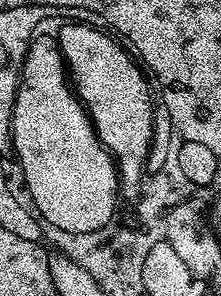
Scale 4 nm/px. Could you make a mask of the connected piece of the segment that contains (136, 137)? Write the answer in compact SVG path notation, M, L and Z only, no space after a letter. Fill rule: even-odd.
M65 23L61 33L56 34L61 44L61 53L65 56L67 76L73 86L73 92L85 107L86 113L93 120L93 130L101 146L111 153L117 153L117 161L121 161L121 173L125 173L125 193L134 199L141 196L141 183L145 180L145 172L141 170L141 161L145 161L145 149L149 149L149 93L145 93L145 81L137 77L137 69L125 61L125 53L117 49L117 45L109 45L110 34L95 25L84 23Z

